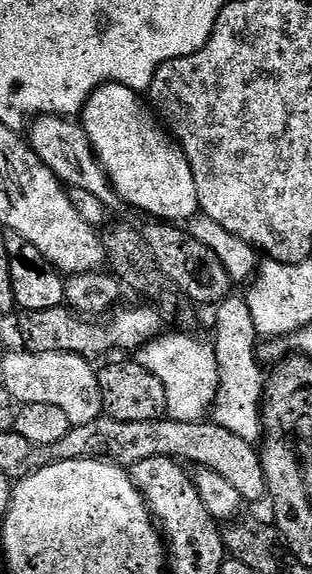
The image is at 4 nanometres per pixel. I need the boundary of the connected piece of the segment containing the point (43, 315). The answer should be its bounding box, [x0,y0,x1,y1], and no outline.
[17,305,162,361]

